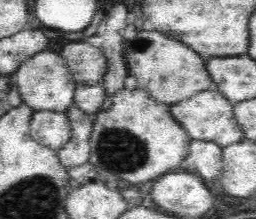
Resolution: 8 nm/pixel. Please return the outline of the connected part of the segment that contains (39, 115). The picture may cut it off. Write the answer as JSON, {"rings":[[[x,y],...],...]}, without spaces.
{"rings":[[[33,112],[27,122],[30,138],[55,151],[68,142],[70,133],[71,124],[64,112]]]}

